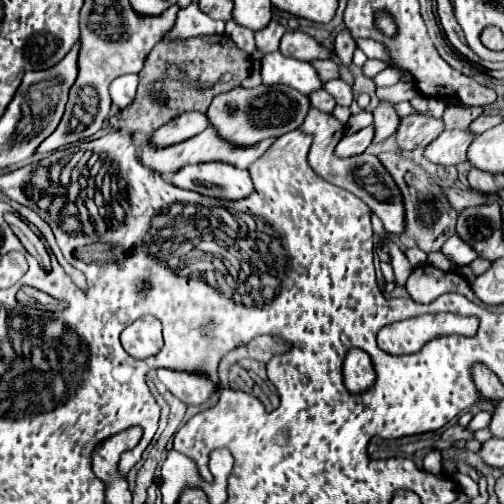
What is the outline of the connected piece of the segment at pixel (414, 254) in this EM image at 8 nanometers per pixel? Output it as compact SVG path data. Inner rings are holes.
M412 247L412 249L406 249L404 253L406 253L406 257L408 257L408 261L410 261L412 267L416 267L416 265L426 265L426 257L428 257L428 255L426 255L422 249Z

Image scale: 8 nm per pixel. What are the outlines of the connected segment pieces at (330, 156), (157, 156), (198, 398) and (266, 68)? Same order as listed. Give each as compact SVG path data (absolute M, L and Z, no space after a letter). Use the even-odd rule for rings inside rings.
M310 109L304 123L298 127L302 133L310 133L314 137L310 153L308 153L308 163L310 167L328 183L344 187L346 191L354 193L356 197L360 197L370 209L372 213L378 215L378 219L384 223L384 229L390 235L398 235L404 229L404 205L402 205L402 197L400 197L400 189L396 187L394 179L390 177L390 173L382 167L382 163L370 155L370 153L360 153L360 155L352 155L348 159L338 159L334 157L334 141L338 143L342 137L342 127L332 115L322 113L318 109Z
M212 127L204 129L202 133L190 137L188 141L182 141L180 145L172 145L168 149L152 149L148 143L142 145L142 155L140 155L140 163L144 163L148 169L168 177L168 175L174 175L178 169L182 169L184 165L190 165L190 163L206 163L206 161L222 161L222 163L230 163L234 167L250 167L260 155L264 155L264 151L276 141L278 137L270 137L270 139L264 139L256 145L250 145L250 147L238 147L238 145L232 145L228 141L224 141L222 137L216 135L216 131Z
M158 369L158 379L186 405L204 405L214 393L216 385L206 373L188 373L174 369Z
M280 51L264 55L262 83L264 85L286 85L304 95L322 87L322 81L318 79L318 75L310 63L304 63L298 59L288 59L288 57L280 55Z

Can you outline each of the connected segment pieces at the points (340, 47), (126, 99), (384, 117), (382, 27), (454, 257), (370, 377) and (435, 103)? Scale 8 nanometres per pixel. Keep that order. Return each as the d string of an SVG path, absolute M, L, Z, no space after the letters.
M348 29L340 31L340 33L336 35L336 41L334 41L334 53L336 53L336 57L340 59L342 65L350 65L350 63L352 63L352 53L354 53L354 49L356 49L356 43L354 43L352 35L348 33Z
M122 75L110 83L110 97L118 109L124 109L136 95L138 75Z
M382 101L376 109L374 109L374 139L372 143L380 143L384 139L388 139L390 135L396 133L398 127L398 115L392 109L392 103Z
M385 11L378 12L376 15L376 25L378 31L382 31L386 36L396 37L398 35L398 27L390 14Z
M458 235L446 239L446 243L442 245L442 253L456 265L470 265L476 259L476 251L468 243L464 243Z
M350 349L344 359L344 385L350 393L364 393L376 383L376 369L368 353Z
M426 97L426 101L428 101L430 115L436 117L436 119L440 119L442 117L442 111L446 109L446 101L444 99L436 99L436 97Z

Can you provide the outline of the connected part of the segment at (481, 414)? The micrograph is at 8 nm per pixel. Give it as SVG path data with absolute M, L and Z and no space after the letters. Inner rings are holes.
M478 411L478 413L474 415L474 419L470 421L468 429L470 429L470 431L484 429L484 427L488 427L488 425L490 425L490 421L492 421L492 413L488 413L488 411Z

